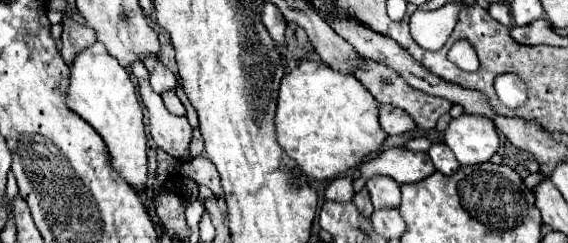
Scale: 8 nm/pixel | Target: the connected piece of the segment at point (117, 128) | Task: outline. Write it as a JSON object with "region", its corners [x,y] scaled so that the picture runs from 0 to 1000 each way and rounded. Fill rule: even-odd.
{"region":[[[165,177],[141,210],[123,259],[123,342],[116,366],[116,432],[137,465],[151,506],[158,506],[187,580],[197,687],[239,778],[257,770],[257,556],[250,506],[250,449],[229,300],[208,259],[204,235],[190,226],[180,177]]]}

